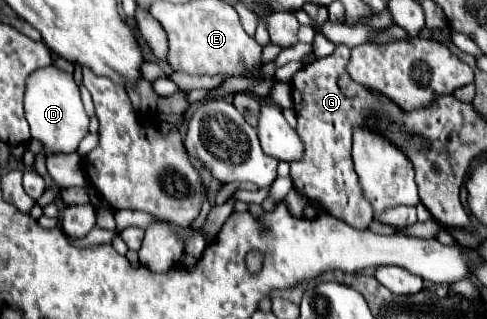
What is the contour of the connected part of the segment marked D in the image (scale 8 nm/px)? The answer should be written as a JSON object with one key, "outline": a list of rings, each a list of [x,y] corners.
{"outline":[[[55,65],[45,67],[45,69],[37,69],[27,79],[25,117],[31,127],[31,139],[39,141],[47,155],[75,153],[81,139],[89,133],[89,117],[83,109],[79,87],[73,81],[73,75],[57,69]]]}

